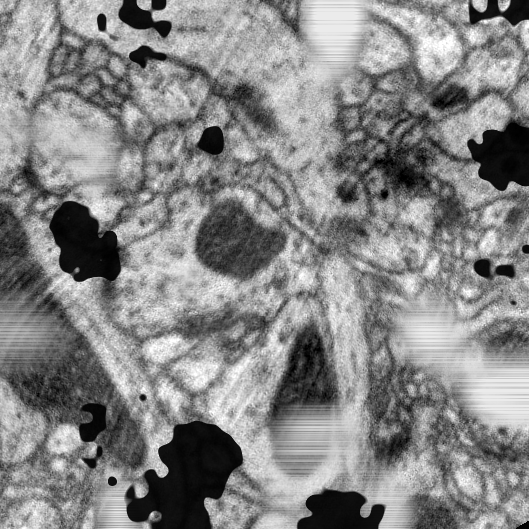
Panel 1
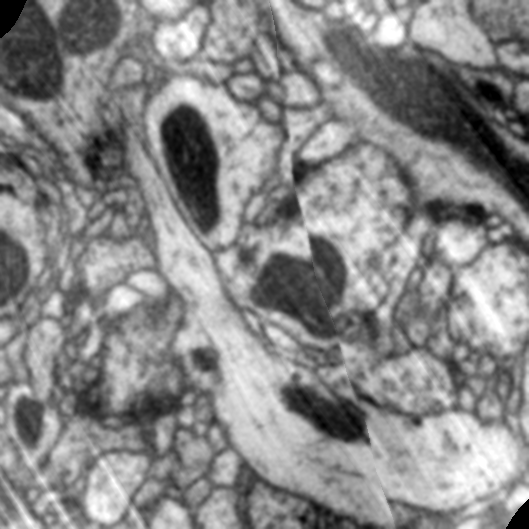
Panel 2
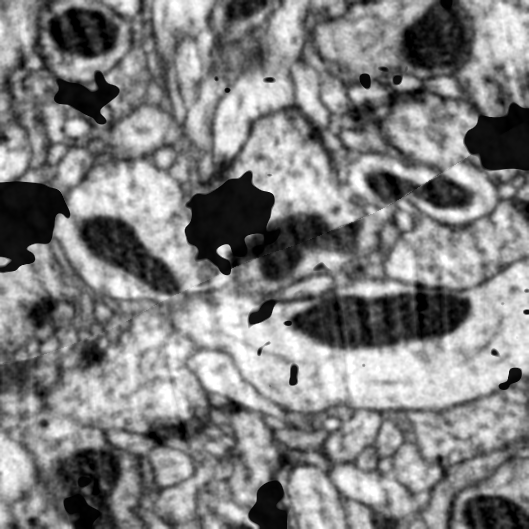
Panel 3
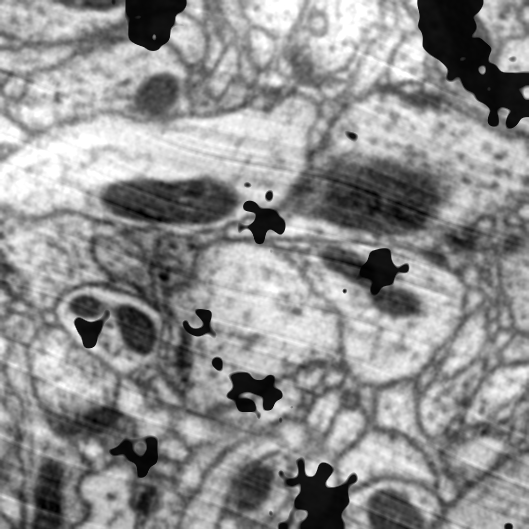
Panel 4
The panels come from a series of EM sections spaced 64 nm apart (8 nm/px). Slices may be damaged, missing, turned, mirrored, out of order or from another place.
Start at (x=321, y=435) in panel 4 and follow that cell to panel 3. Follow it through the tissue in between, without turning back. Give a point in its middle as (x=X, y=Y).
(x=188, y=71)

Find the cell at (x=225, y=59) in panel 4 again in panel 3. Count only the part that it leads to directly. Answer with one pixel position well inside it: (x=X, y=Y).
(x=357, y=433)

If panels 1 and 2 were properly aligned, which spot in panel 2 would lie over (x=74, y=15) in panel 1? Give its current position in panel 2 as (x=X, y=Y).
(x=514, y=440)

